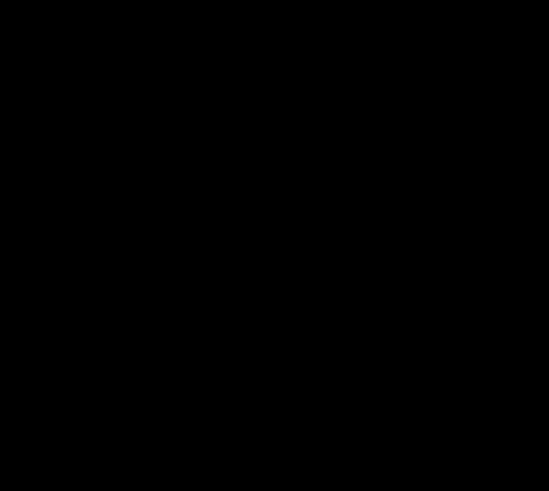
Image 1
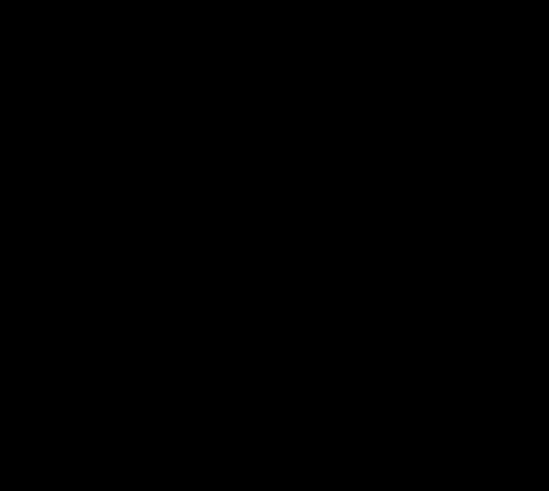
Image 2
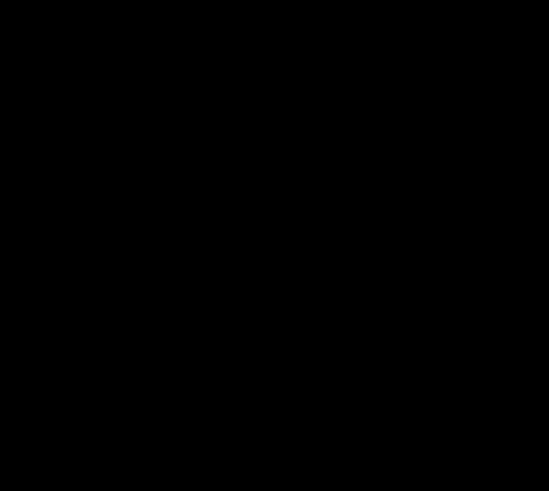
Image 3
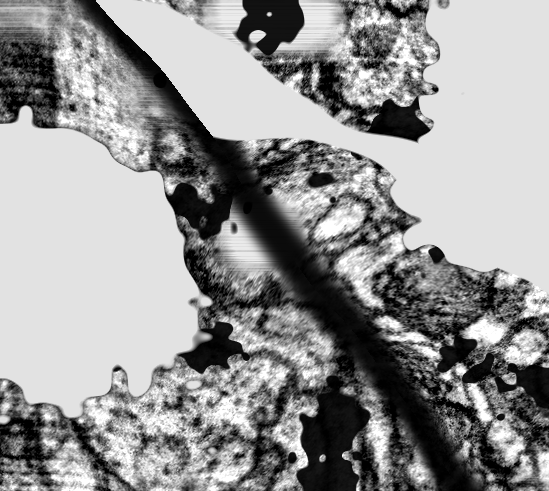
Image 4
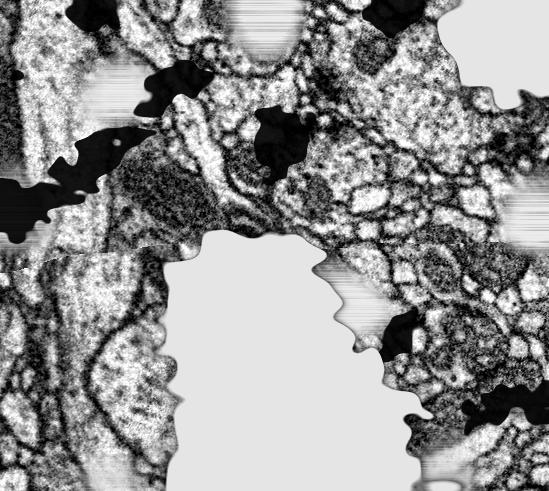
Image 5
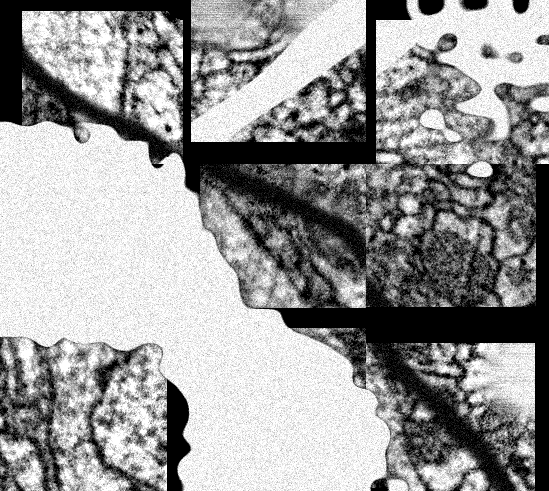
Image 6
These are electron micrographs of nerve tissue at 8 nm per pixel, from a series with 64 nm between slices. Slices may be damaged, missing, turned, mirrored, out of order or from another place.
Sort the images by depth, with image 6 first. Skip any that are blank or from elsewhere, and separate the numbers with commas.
6, 5, 4

